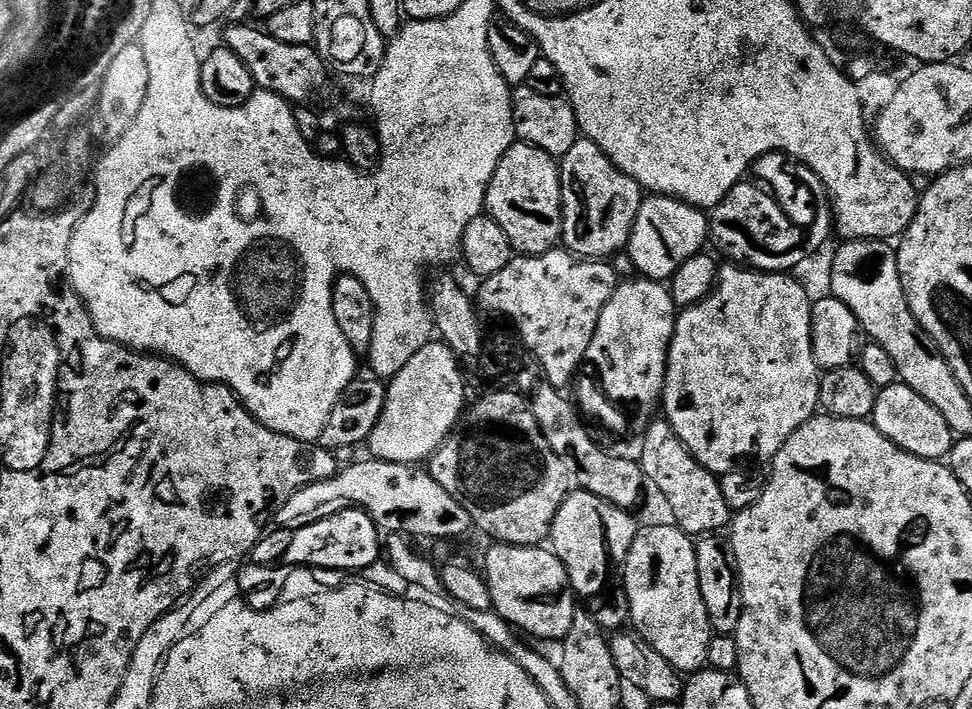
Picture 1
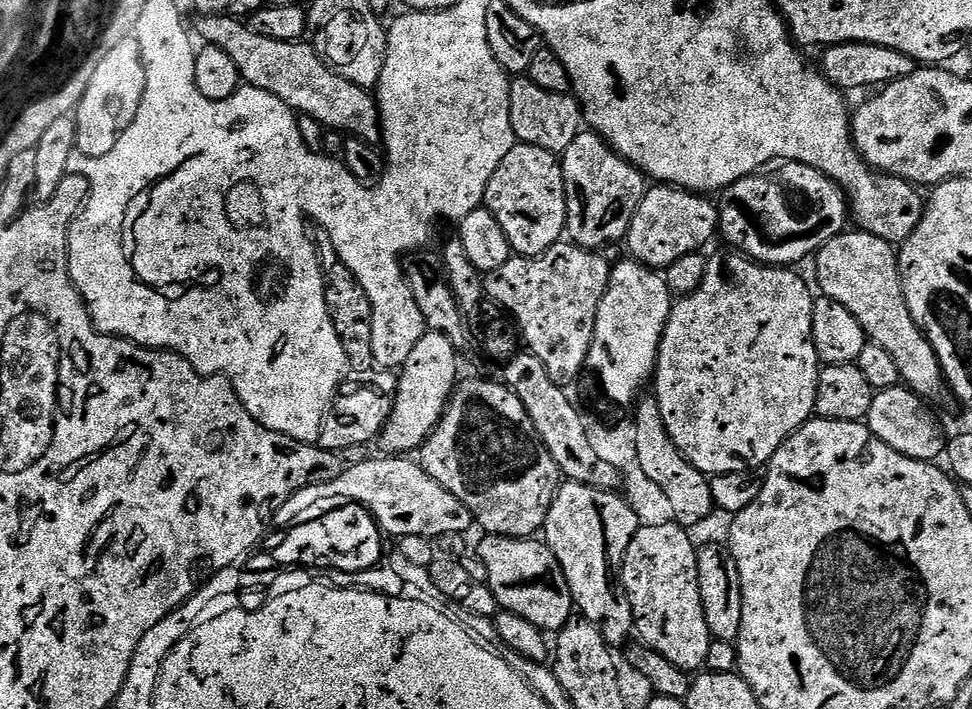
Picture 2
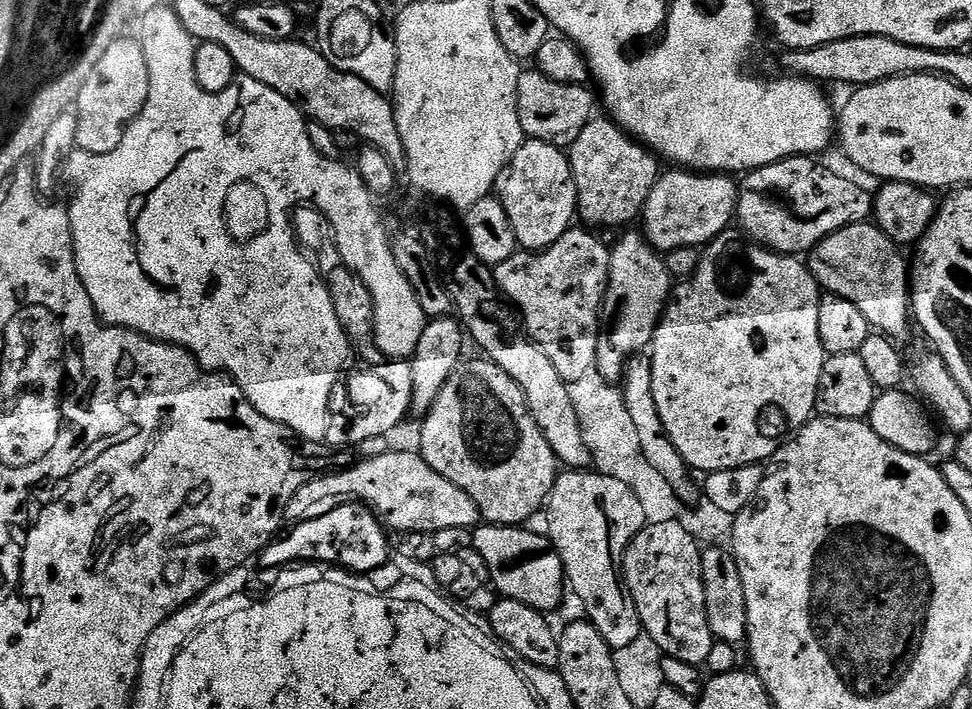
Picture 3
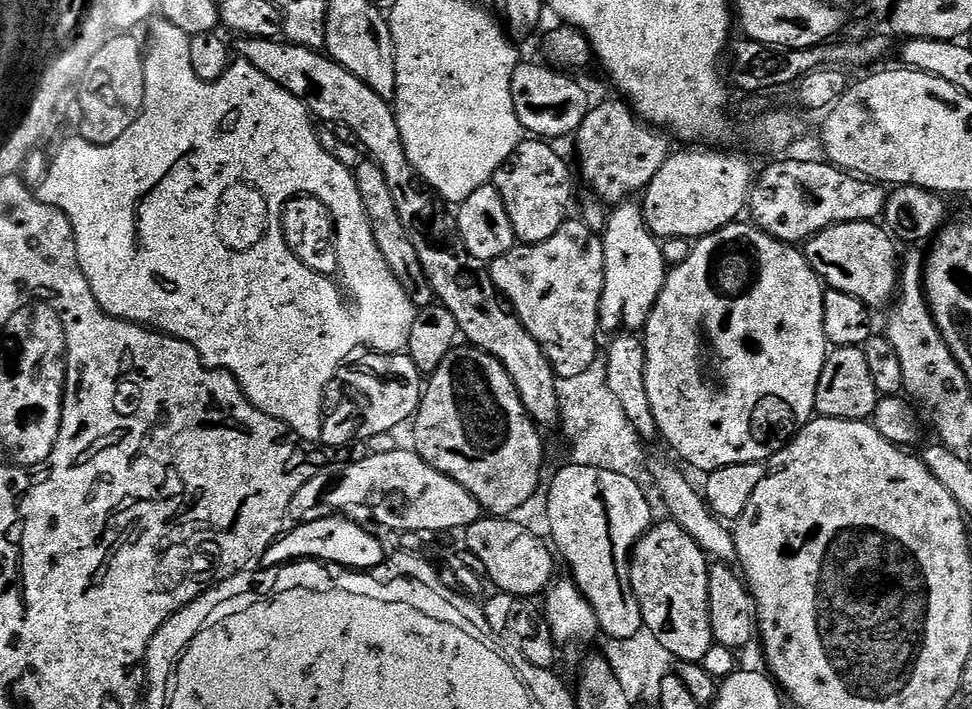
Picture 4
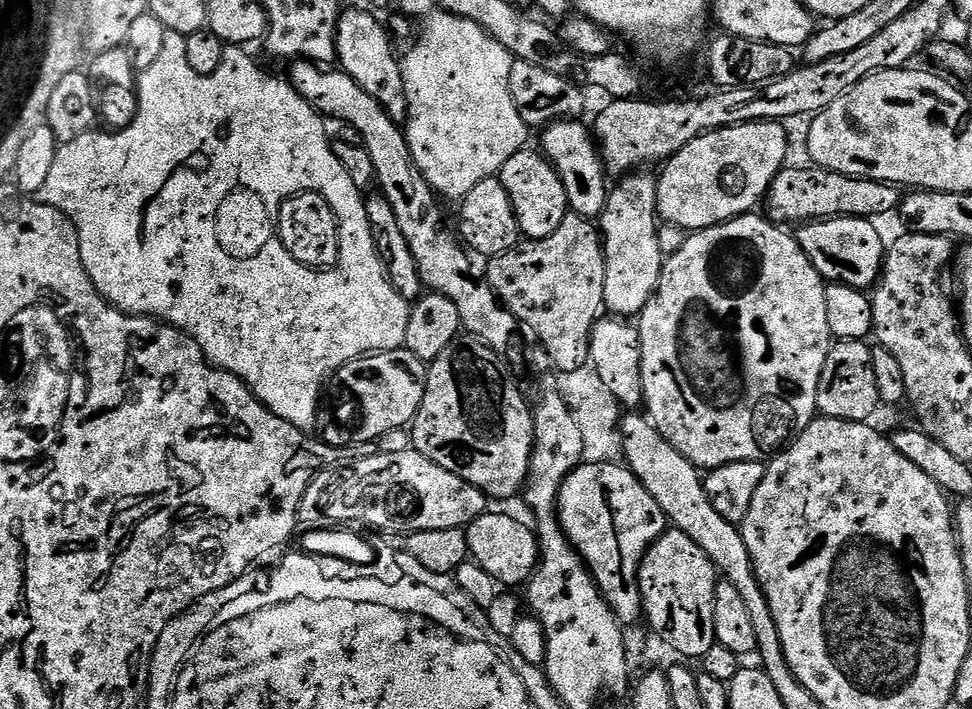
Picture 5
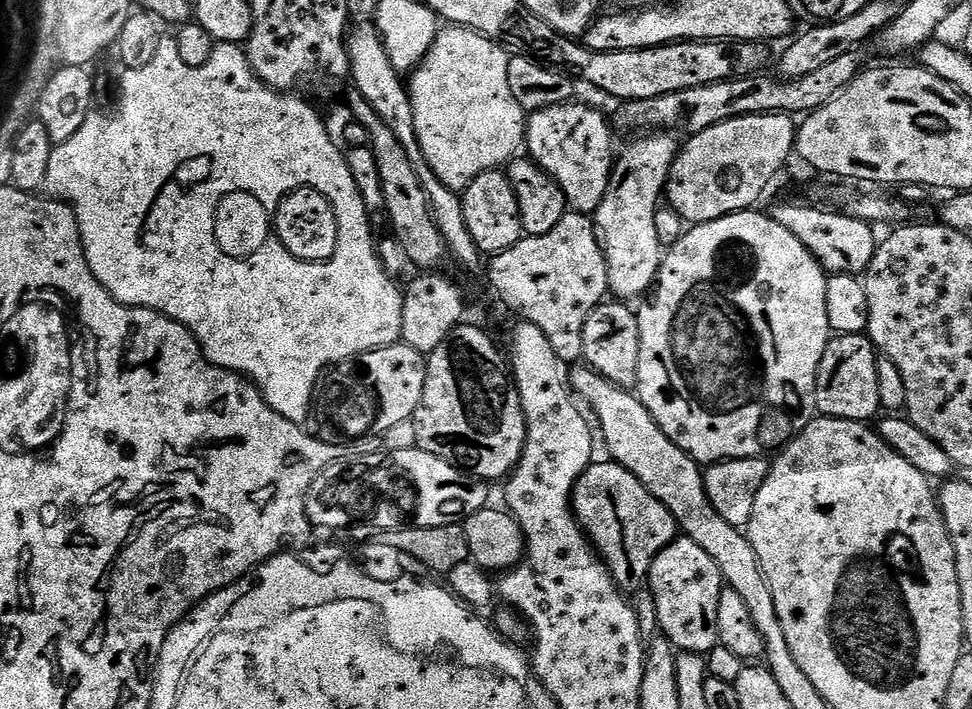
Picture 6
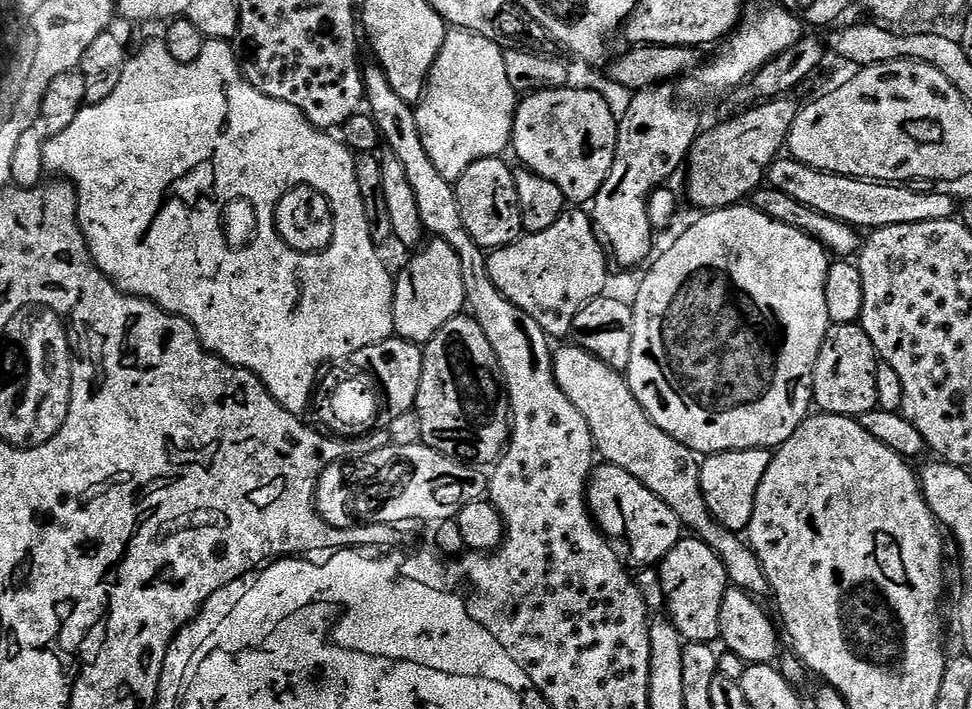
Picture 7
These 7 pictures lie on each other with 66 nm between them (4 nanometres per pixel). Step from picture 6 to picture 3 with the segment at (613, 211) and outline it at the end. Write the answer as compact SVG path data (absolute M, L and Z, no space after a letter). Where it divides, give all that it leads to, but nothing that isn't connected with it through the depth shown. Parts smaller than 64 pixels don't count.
M643 235L624 236L616 245L611 245L610 251L608 290L602 305L607 324L600 333L595 369L602 378L616 382L623 377L628 359L641 355L651 345L652 336L674 291L674 281L668 275L661 253L655 251Z

